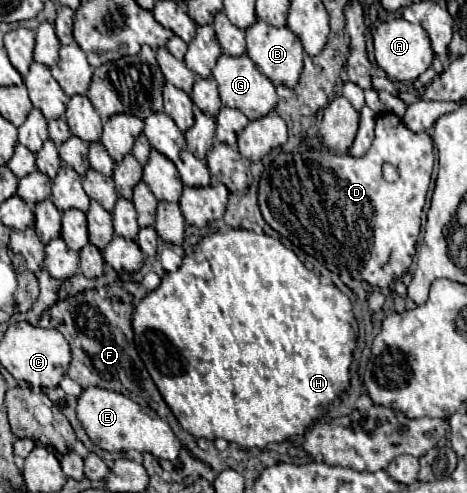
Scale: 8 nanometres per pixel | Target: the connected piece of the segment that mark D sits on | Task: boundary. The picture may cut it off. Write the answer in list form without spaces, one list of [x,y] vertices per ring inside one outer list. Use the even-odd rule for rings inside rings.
[[[380,113],[376,117],[376,137],[372,147],[360,159],[350,155],[332,155],[328,151],[306,151],[302,153],[302,165],[270,163],[260,179],[260,211],[274,231],[318,259],[330,271],[346,267],[352,275],[364,279],[370,285],[388,287],[392,281],[400,279],[412,263],[420,235],[420,213],[426,203],[426,193],[432,179],[432,163],[432,139],[426,131],[414,133],[402,123],[398,115]],[[384,161],[398,167],[398,181],[386,183],[380,169]]]

